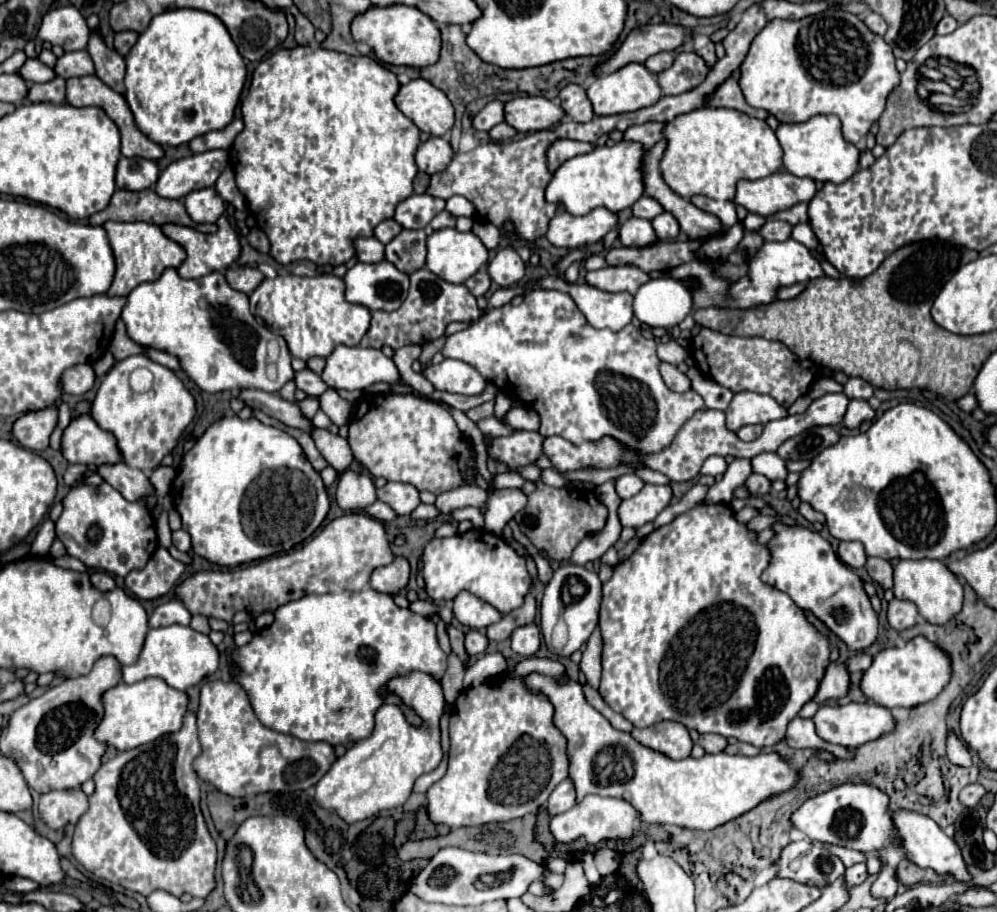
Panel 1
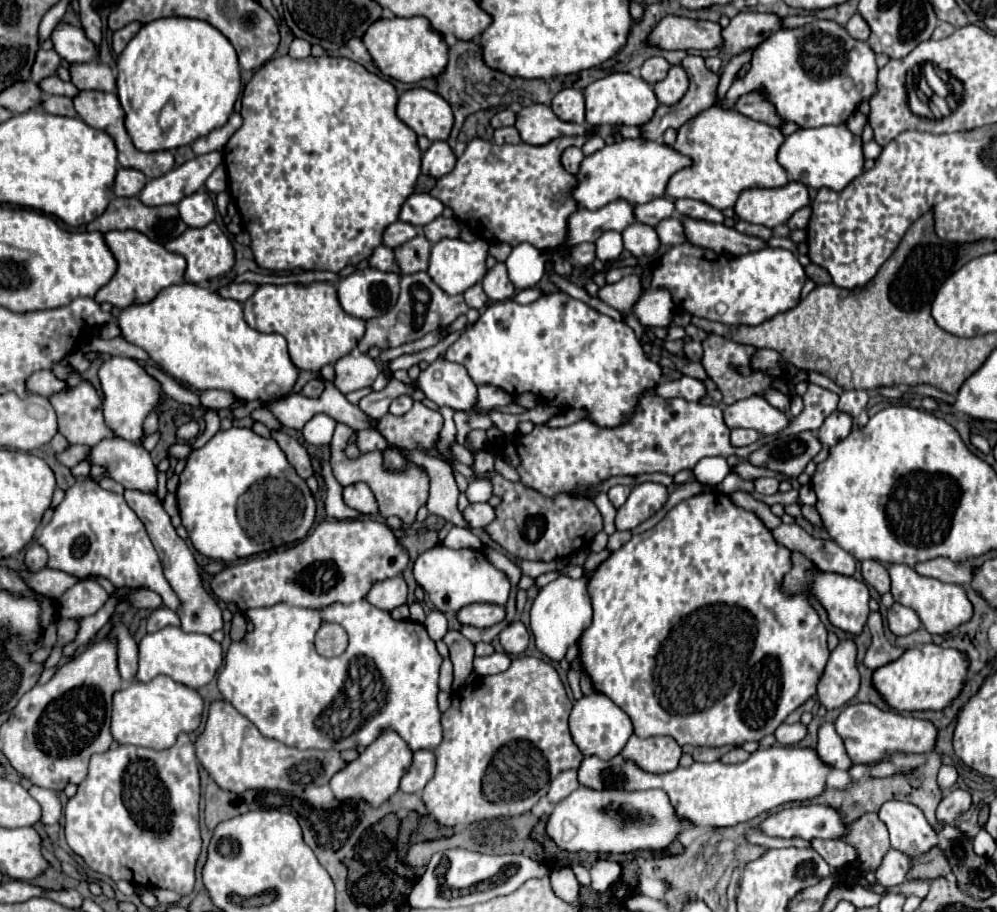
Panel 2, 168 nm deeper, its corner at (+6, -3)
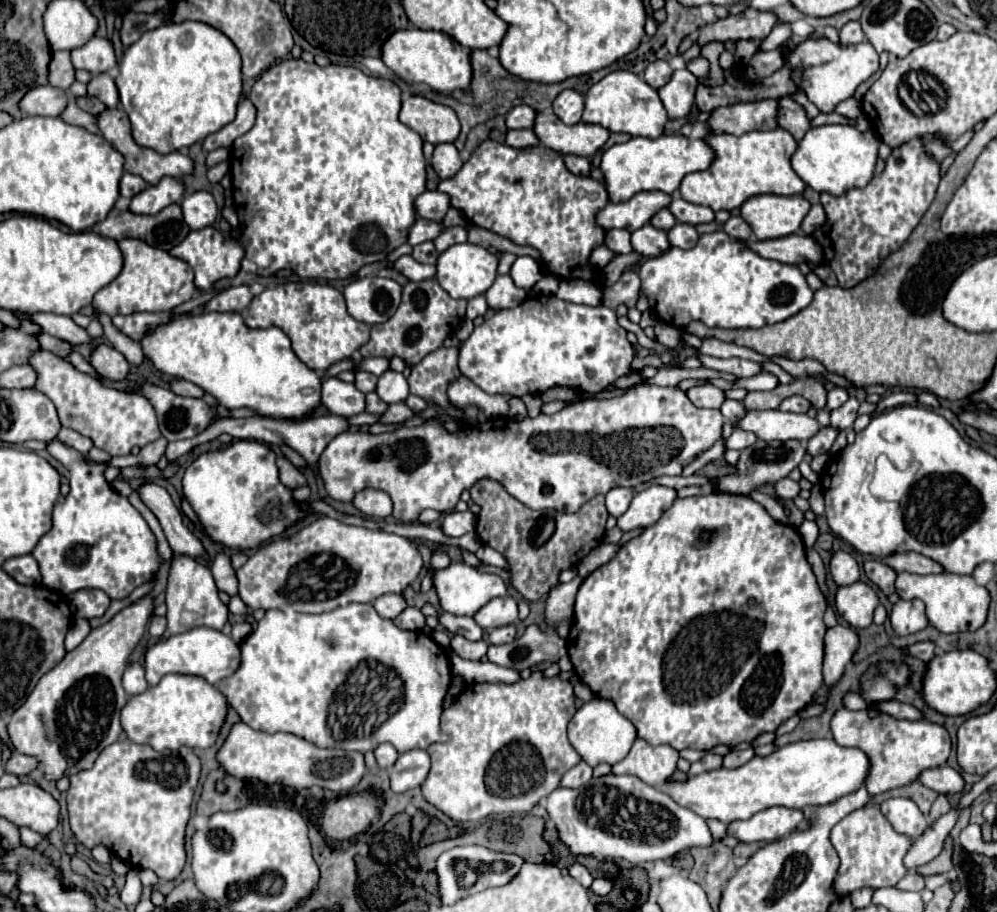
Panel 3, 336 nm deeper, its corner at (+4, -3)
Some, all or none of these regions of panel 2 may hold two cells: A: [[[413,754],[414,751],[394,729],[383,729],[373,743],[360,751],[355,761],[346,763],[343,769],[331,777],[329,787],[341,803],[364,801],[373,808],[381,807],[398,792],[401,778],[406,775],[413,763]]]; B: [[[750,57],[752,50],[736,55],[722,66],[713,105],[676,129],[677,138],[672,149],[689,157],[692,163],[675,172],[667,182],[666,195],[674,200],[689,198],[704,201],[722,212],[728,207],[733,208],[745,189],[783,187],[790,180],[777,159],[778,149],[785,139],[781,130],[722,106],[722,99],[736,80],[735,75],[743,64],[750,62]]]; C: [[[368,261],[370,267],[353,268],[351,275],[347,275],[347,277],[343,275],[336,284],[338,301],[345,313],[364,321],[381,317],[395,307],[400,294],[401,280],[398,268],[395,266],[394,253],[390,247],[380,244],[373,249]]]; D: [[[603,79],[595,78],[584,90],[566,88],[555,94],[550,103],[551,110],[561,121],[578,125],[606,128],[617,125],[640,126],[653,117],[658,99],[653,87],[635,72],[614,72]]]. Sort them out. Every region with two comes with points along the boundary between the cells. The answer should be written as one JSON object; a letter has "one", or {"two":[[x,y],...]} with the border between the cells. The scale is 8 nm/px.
{"A":"one","B":"one","C":{"two":[[370,267],[373,266],[385,271],[396,271]]},"D":{"two":[[582,90],[585,107],[586,123]]}}

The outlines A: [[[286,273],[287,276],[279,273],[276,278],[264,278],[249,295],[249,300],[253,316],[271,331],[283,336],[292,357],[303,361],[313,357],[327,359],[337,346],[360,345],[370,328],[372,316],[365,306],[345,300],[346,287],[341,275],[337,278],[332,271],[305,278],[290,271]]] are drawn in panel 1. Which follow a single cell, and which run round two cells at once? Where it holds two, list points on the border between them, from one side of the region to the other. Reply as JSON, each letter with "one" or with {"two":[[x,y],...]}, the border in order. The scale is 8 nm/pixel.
{"A":"one"}

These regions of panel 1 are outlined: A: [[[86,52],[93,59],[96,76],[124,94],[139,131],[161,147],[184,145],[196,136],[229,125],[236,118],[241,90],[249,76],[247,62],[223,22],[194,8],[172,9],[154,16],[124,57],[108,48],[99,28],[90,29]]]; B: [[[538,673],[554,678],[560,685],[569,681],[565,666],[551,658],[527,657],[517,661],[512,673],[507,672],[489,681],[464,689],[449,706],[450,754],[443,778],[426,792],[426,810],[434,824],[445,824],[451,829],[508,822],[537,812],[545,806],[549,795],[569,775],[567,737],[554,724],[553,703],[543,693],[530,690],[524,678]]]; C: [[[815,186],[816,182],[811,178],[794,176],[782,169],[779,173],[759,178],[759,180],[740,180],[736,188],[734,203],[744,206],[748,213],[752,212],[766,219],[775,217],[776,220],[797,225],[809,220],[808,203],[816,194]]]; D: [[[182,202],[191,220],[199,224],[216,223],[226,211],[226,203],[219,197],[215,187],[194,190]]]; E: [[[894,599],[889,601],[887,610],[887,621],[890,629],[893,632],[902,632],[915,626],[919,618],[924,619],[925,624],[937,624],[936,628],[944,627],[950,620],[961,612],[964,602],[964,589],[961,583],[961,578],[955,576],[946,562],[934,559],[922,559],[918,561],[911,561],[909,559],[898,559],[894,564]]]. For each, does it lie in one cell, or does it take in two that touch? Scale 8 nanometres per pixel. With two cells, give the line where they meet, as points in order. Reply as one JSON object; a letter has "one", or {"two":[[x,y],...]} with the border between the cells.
{"A":{"two":[[124,57],[124,75],[124,93]]},"B":"one","C":{"two":[[807,203],[800,201],[787,209],[780,210],[774,216]]},"D":"one","E":{"two":[[894,598],[897,597],[910,601],[916,607],[919,617]]}}

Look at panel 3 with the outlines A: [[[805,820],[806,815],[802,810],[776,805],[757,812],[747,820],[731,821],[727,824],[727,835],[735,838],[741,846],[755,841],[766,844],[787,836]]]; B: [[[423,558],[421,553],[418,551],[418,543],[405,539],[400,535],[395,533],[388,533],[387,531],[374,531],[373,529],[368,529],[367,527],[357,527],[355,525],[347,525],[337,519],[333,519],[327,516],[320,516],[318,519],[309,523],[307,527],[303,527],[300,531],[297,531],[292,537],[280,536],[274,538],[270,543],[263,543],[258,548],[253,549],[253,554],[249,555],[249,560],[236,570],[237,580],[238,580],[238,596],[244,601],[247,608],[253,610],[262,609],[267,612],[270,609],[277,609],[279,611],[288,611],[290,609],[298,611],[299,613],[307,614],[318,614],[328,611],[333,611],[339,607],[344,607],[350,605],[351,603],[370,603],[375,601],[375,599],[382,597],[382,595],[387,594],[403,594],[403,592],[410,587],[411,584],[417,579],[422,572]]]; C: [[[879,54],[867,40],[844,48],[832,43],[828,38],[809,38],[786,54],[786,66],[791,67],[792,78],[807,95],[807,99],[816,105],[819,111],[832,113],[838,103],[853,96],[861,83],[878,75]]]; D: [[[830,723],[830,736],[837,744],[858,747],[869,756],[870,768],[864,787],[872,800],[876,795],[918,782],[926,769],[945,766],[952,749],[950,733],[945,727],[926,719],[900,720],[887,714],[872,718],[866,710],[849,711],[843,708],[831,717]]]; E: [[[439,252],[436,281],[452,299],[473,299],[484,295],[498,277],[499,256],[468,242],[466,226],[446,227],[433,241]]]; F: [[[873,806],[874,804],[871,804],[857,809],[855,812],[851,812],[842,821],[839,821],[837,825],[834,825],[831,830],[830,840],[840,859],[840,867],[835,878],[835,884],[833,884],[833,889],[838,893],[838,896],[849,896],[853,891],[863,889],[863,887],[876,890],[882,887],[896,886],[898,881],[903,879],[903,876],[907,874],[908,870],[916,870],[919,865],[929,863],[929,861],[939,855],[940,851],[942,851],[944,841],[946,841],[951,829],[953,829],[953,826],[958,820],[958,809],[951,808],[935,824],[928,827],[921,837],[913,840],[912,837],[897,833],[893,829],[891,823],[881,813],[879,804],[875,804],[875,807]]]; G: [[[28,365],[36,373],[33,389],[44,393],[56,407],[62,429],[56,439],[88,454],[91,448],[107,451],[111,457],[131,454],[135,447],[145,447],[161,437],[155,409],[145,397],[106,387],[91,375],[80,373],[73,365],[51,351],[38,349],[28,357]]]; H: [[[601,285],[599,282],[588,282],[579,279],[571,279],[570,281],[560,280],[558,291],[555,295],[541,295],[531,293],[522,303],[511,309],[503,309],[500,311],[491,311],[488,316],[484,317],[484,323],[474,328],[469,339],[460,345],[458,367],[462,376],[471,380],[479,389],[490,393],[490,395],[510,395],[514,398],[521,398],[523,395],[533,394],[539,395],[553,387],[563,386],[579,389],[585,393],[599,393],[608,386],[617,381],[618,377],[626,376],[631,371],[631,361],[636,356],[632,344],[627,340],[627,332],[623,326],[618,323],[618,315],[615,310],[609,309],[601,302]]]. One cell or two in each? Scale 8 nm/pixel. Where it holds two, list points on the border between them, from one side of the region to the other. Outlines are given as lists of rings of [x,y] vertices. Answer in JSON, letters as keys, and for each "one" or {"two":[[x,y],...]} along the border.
{"A":"one","B":"one","C":"one","D":"one","E":{"two":[[467,242],[455,243],[439,254]]},"F":{"two":[[914,840],[903,857],[903,863],[908,869]]},"G":{"two":[[62,427],[72,428],[84,434],[93,445]]},"H":{"two":[[555,294],[557,297],[570,302],[590,305],[602,304]]}}

